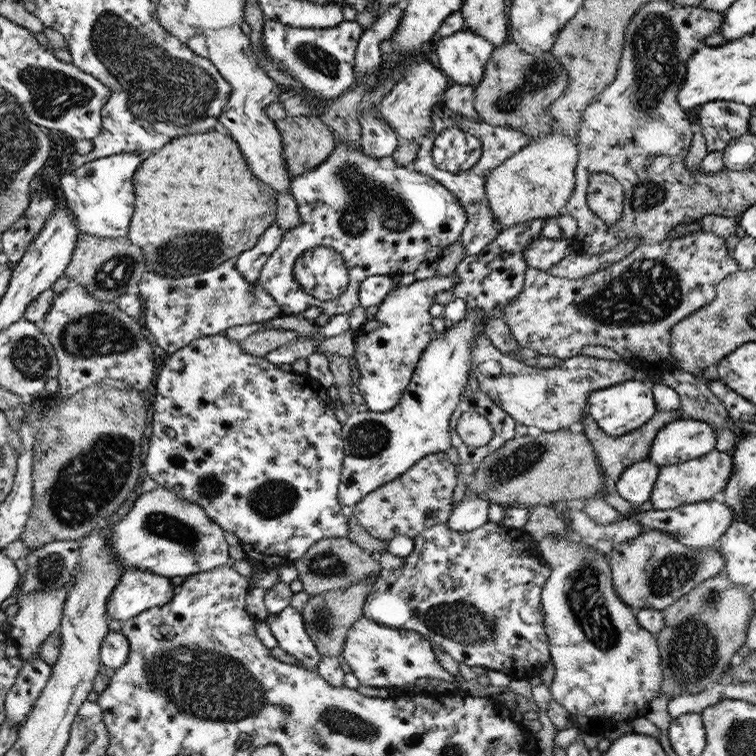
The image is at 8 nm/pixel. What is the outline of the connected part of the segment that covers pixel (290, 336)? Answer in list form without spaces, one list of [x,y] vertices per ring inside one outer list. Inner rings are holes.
[[[269,328],[251,334],[248,338],[239,341],[239,345],[251,355],[264,357],[274,349],[292,344],[298,337],[295,330]]]

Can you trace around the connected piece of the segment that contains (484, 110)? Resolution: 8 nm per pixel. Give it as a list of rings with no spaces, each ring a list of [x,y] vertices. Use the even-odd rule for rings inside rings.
[[[506,42],[493,49],[490,60],[485,64],[482,80],[475,86],[474,106],[481,118],[492,126],[516,129],[530,138],[540,133],[552,133],[555,120],[549,115],[549,106],[566,90],[568,83],[567,72],[551,51],[532,55],[524,52],[516,43]]]

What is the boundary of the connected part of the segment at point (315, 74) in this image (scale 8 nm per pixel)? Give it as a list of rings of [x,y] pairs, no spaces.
[[[268,20],[264,24],[263,44],[266,52],[279,66],[296,79],[297,88],[304,90],[316,104],[336,100],[344,90],[355,84],[354,59],[362,27],[355,21],[340,22],[329,28],[284,26]]]

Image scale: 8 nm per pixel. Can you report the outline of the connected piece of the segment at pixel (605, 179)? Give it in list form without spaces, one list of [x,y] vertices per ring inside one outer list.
[[[610,174],[591,175],[587,186],[587,205],[607,225],[614,225],[623,213],[623,186]]]

